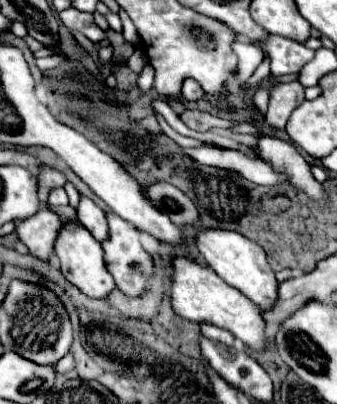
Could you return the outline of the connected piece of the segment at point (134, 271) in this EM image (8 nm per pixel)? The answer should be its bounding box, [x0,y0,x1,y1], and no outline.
[103,214,153,296]

